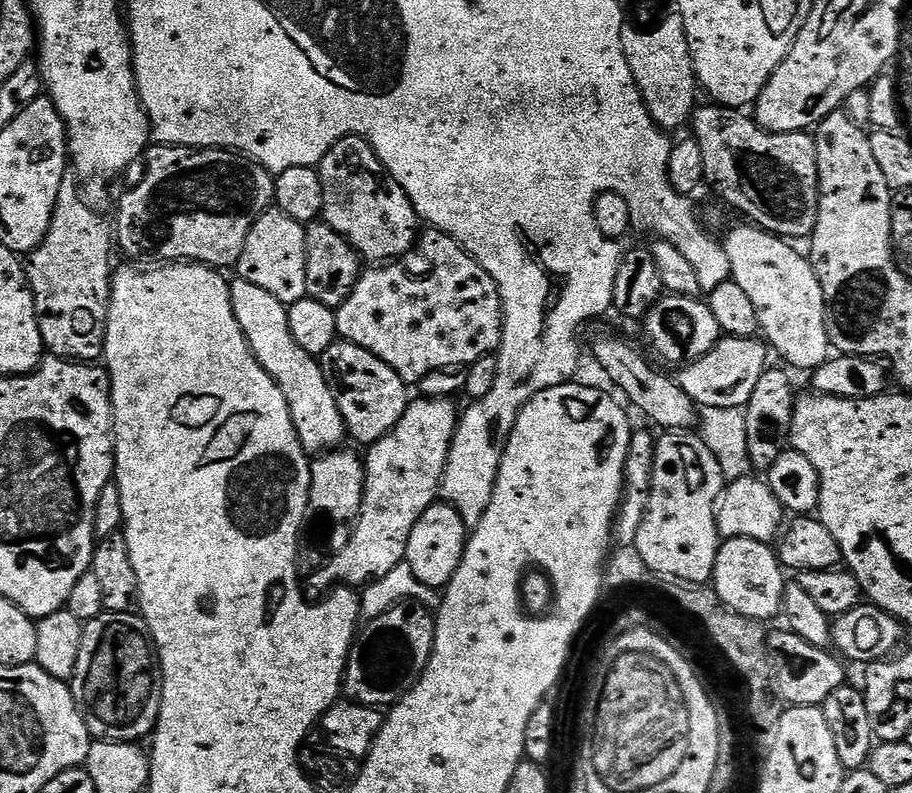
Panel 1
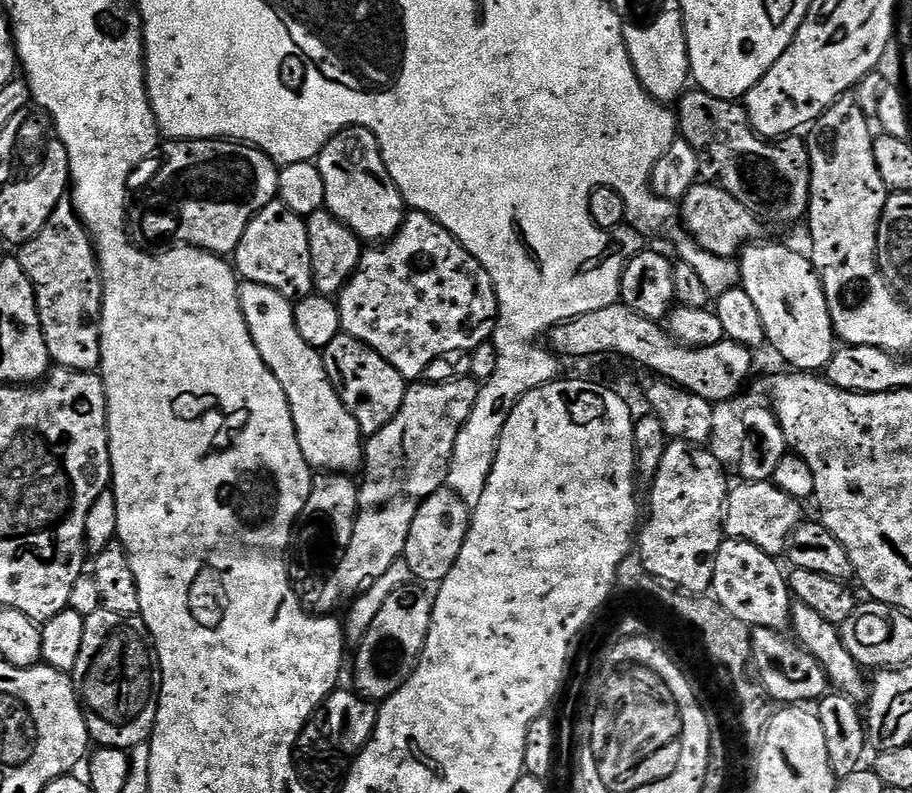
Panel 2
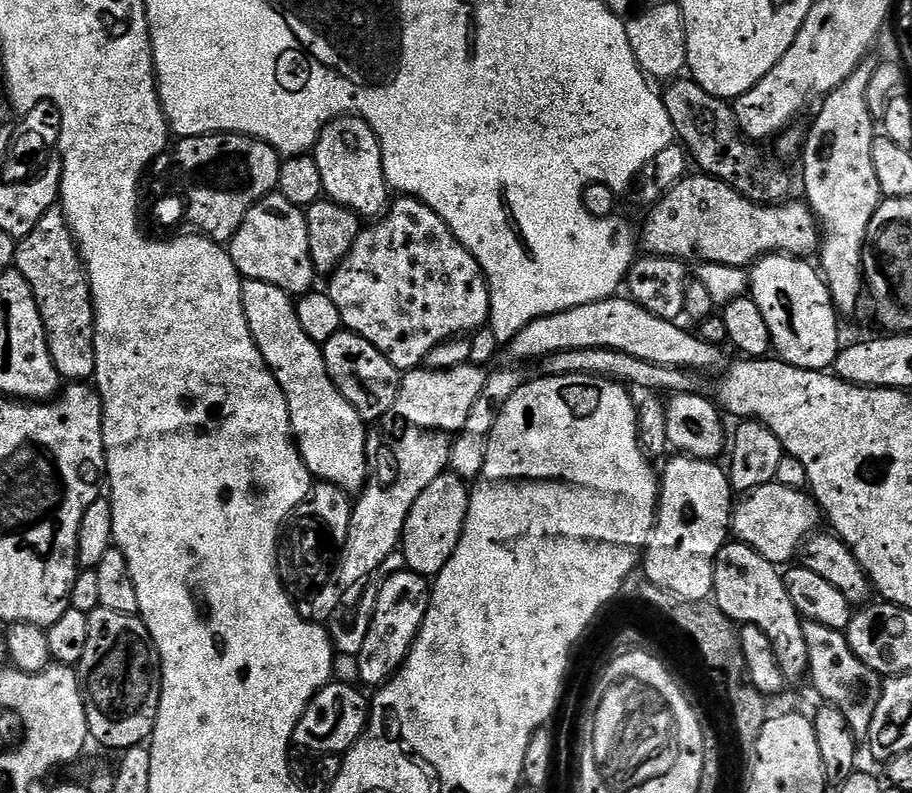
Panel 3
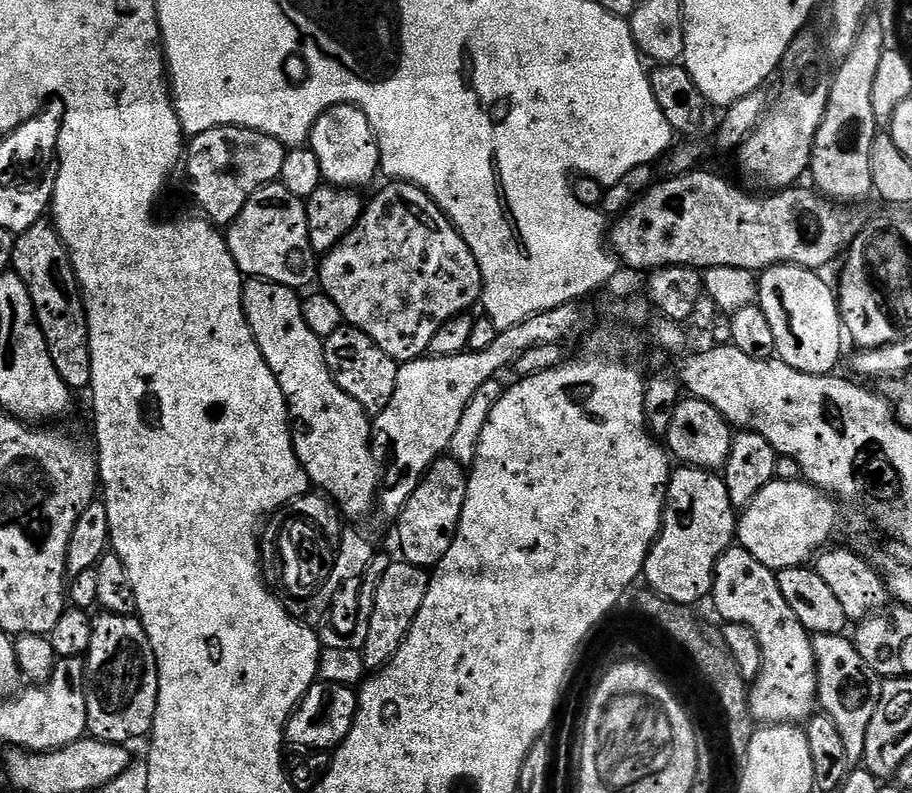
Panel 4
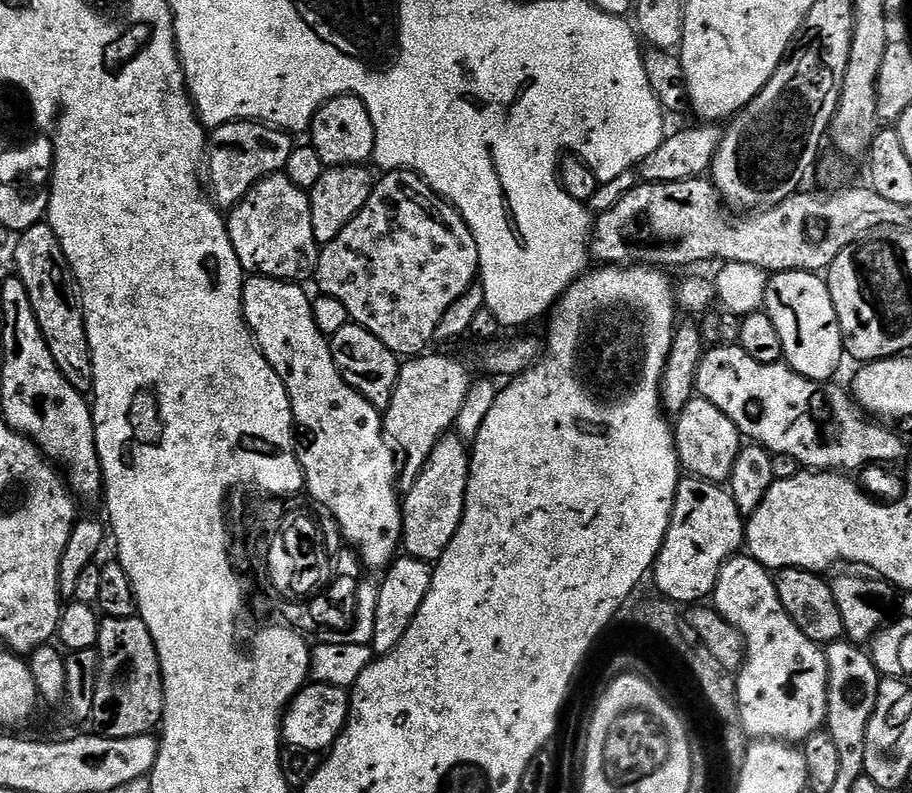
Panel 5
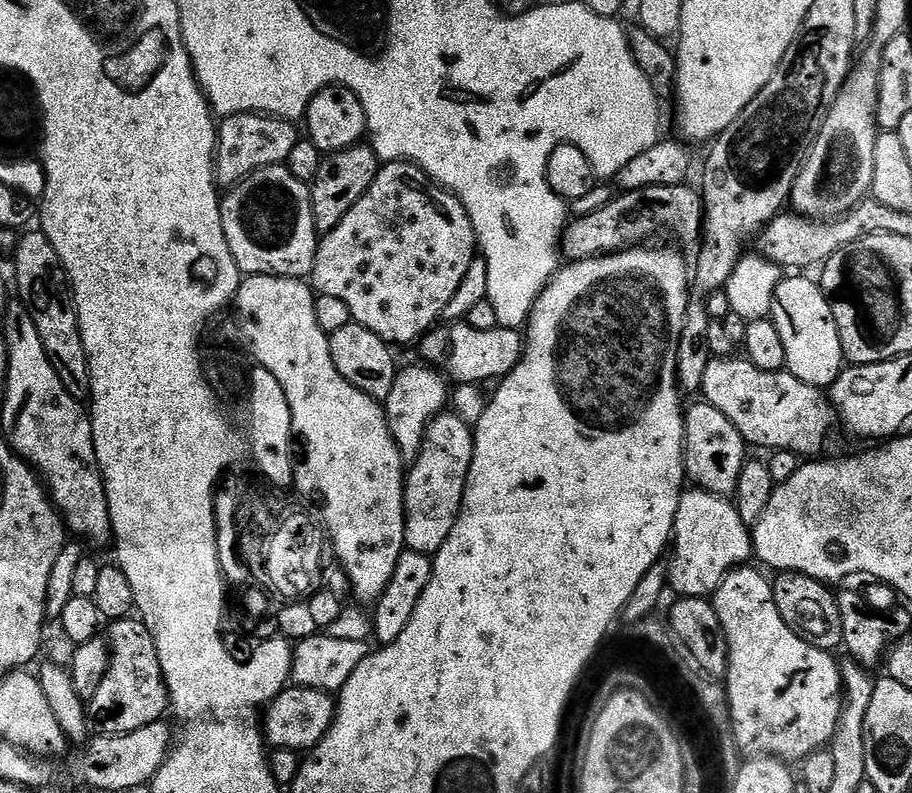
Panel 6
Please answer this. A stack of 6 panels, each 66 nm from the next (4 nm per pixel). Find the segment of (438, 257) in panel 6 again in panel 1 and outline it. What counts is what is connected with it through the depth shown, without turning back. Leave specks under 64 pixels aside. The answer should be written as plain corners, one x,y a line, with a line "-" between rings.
429,227
424,231
417,235
416,243
412,245
412,251
407,252
405,256
391,262
381,263
379,266
365,267
361,271
350,298
346,298
342,307
335,309
337,333
343,339
370,350
370,354
382,358
382,362
386,362
386,366
393,368
409,386
419,385
420,380
426,378
426,374
431,372
440,372
443,368
460,368
478,362
478,358
483,356
493,355
499,349
500,339
504,333
504,307
500,301
500,288
494,282
494,278
490,278
488,271
457,240
450,238
445,232
438,231
437,228

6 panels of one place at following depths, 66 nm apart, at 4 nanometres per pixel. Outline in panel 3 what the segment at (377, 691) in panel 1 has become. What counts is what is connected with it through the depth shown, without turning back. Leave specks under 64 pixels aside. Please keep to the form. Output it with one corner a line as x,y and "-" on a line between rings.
405,570
390,573
385,575
378,585
374,616
361,652
355,656
360,675
359,683
369,684
369,689
372,690
391,680
393,674
408,661
412,644
426,618
426,610
432,597
429,577
420,576
416,572

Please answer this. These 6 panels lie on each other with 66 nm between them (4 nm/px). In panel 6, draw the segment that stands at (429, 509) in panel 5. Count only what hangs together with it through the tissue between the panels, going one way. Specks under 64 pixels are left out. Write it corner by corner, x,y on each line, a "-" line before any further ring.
445,410
436,416
430,422
430,426
424,435
424,441
420,447
420,452
416,455
416,459
411,461
410,467
406,472
404,481
404,542
409,552
417,552
418,554
426,554
427,556
435,556
438,550
442,550
442,542
446,542
446,538
450,538
450,530
454,530
454,522
460,513
462,506
462,498
466,490
466,478
470,474
470,462
474,458
474,428
473,425
467,424
463,418
457,416
455,411

